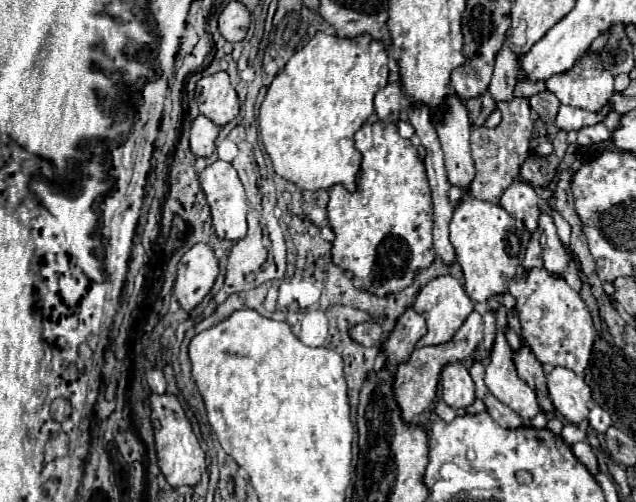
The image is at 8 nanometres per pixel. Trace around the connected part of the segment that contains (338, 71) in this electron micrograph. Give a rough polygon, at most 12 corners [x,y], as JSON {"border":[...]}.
{"border":[[321,31],[259,109],[275,173],[353,191],[385,45]]}

